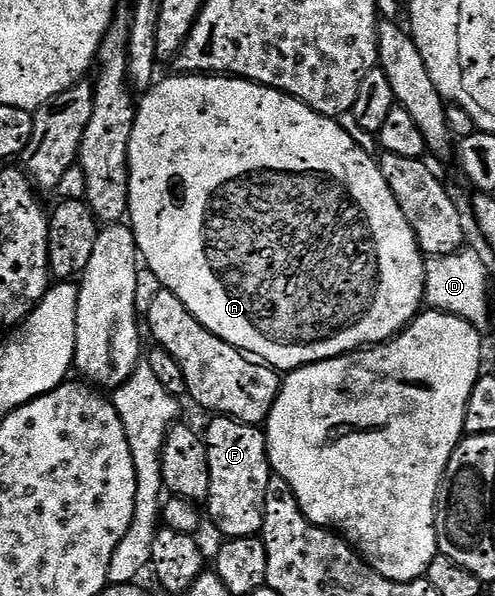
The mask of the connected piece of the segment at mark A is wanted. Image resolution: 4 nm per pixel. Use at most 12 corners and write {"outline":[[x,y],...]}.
{"outline":[[173,73],[136,104],[144,266],[281,373],[425,303],[336,118]]}

